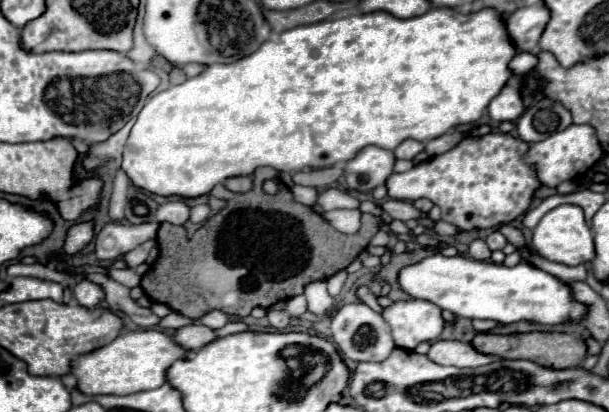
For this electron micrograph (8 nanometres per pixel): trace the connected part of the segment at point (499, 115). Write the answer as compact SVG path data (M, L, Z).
M507 84L507 86L491 100L487 112L489 112L491 120L495 120L495 122L513 122L513 120L517 120L517 118L525 112L525 106L523 106L523 102L521 102L519 92Z

